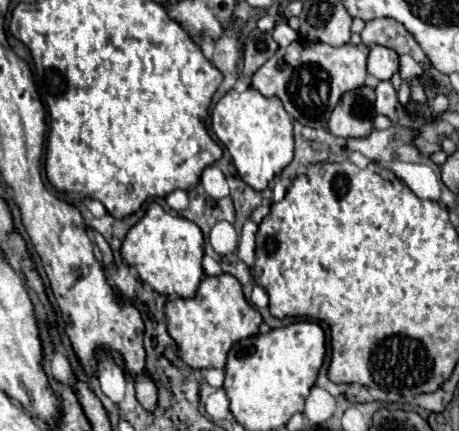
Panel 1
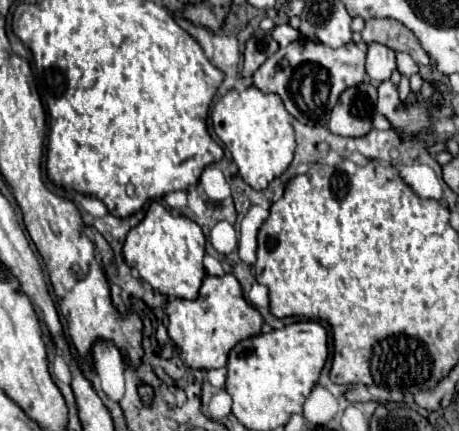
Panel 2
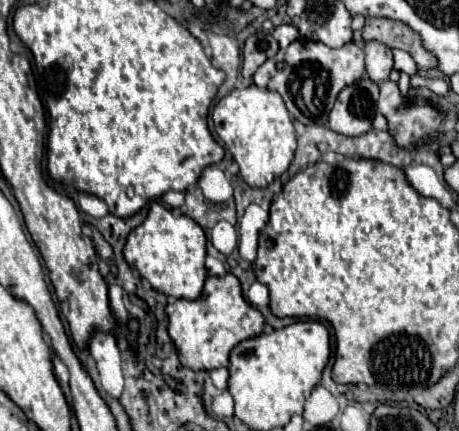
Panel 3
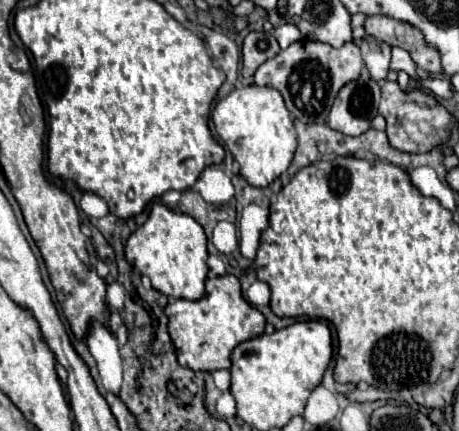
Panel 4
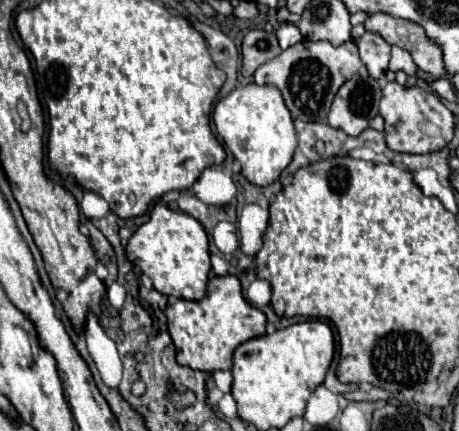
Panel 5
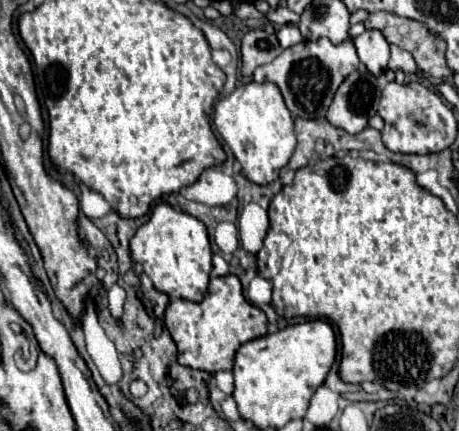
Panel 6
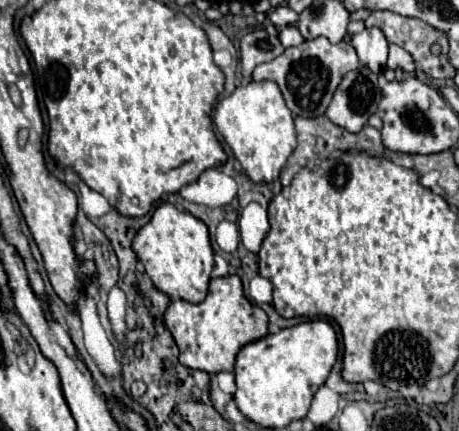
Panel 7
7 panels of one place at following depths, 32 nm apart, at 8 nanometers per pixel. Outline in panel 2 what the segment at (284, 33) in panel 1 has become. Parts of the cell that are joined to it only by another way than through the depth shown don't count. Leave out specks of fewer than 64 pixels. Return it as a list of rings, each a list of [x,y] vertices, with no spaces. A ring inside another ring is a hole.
[[[280,24],[272,30],[272,38],[280,44],[280,48],[286,48],[290,42],[300,38],[300,32],[296,28],[292,28],[290,24]]]

